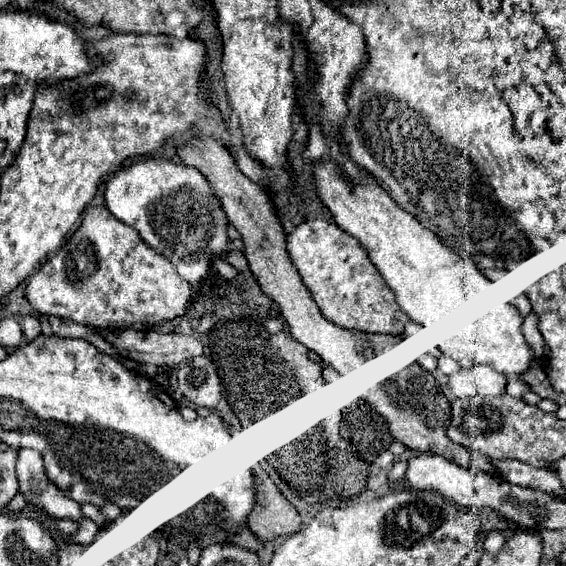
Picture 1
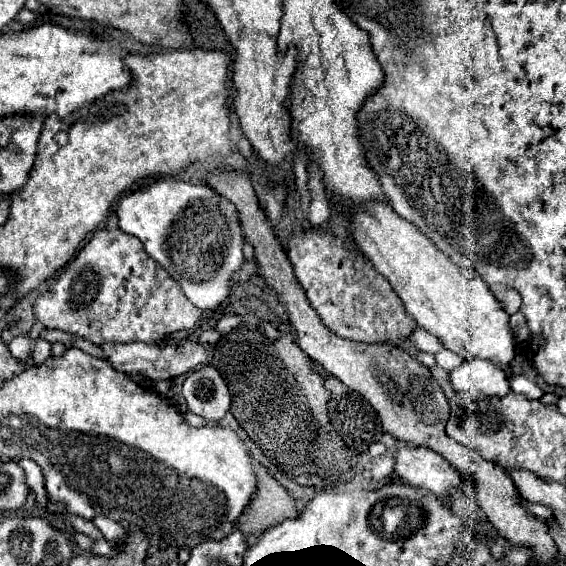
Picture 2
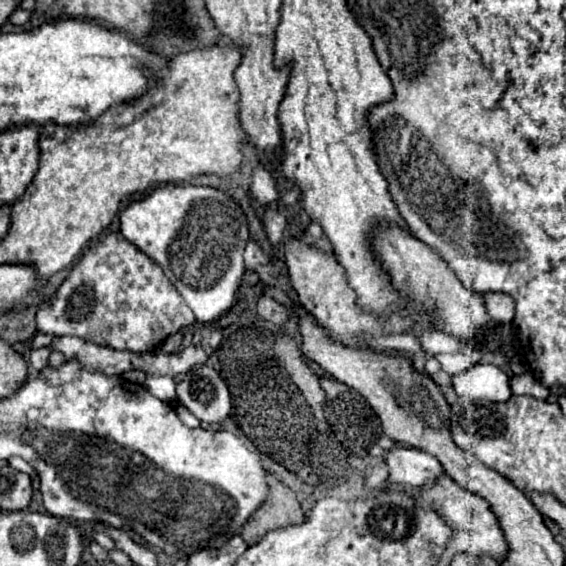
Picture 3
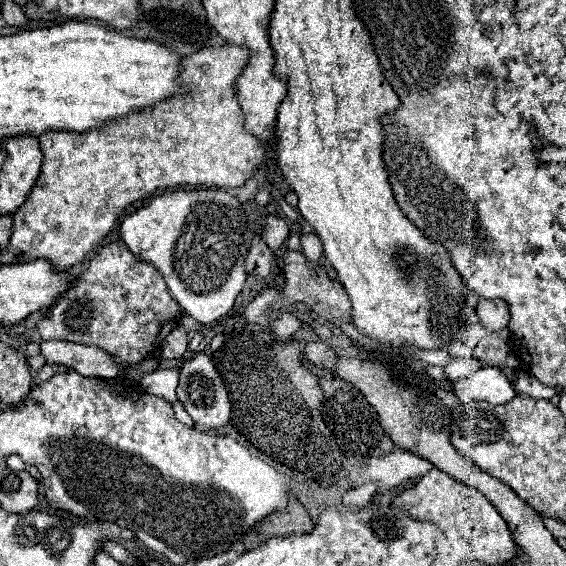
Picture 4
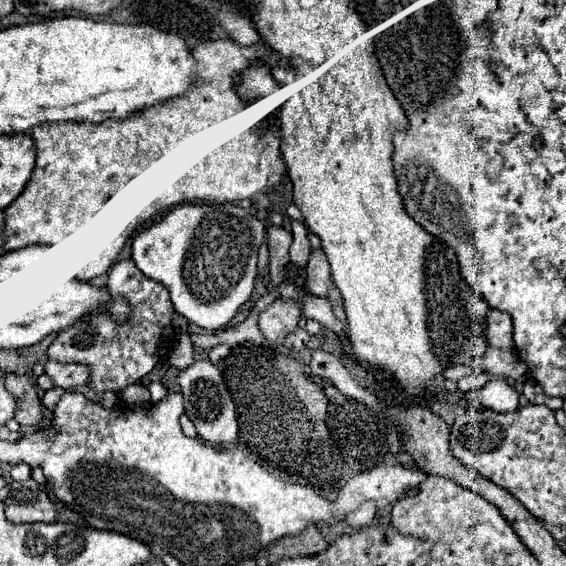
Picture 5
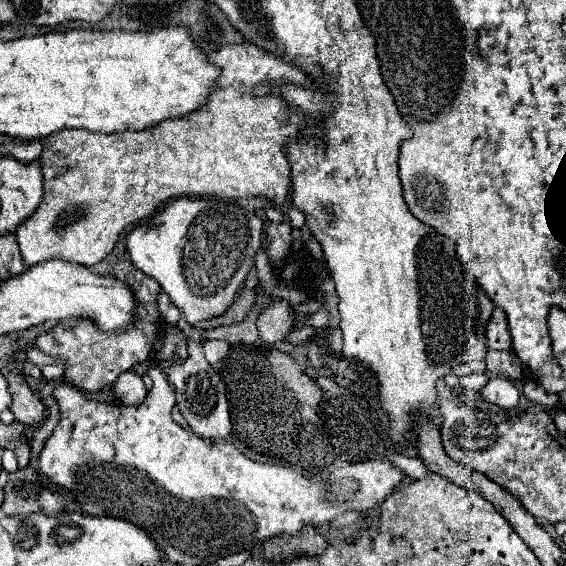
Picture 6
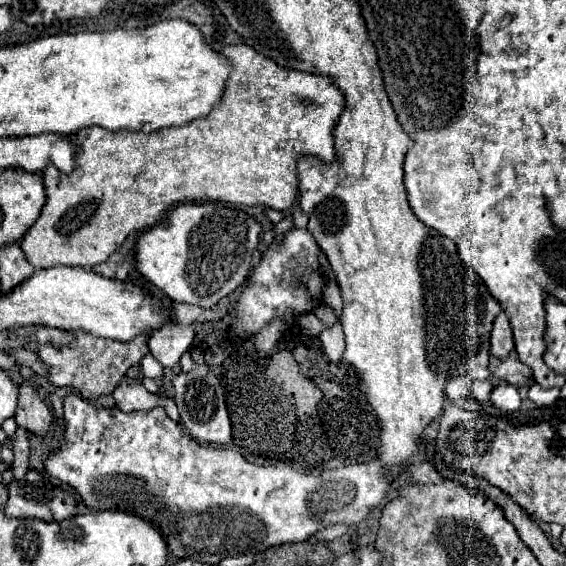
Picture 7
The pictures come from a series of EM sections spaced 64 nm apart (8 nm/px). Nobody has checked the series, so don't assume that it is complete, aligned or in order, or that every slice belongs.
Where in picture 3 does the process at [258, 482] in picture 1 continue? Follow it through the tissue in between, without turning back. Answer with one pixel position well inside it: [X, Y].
[283, 510]

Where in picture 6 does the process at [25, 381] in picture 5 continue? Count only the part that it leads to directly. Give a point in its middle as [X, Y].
[29, 410]

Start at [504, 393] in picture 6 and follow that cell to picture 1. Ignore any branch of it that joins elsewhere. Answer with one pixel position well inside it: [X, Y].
[482, 380]

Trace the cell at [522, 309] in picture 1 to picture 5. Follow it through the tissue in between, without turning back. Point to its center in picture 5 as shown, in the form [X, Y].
[500, 334]

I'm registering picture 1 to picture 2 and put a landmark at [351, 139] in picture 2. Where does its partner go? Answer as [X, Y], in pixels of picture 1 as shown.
[348, 135]

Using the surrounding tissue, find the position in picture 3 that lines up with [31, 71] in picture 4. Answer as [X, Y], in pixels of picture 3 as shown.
[31, 71]

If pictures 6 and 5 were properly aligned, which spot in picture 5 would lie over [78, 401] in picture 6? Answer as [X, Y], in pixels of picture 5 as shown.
[87, 414]

